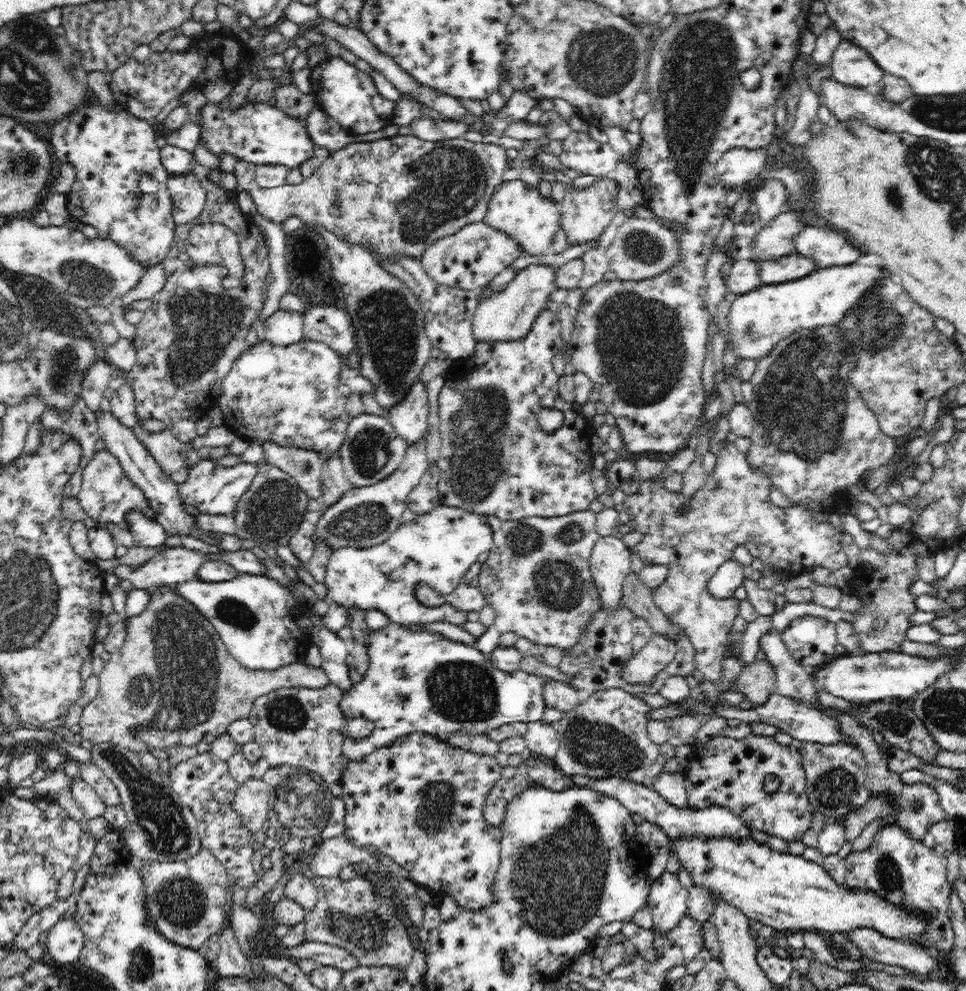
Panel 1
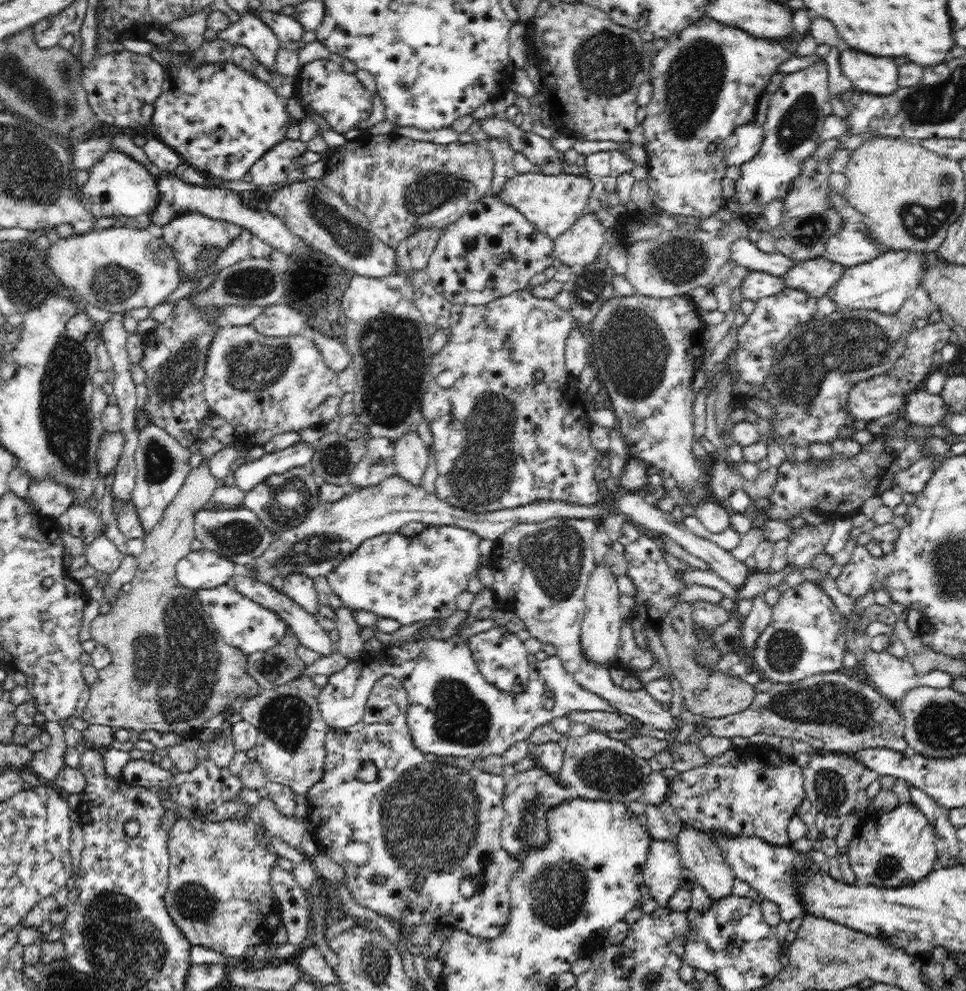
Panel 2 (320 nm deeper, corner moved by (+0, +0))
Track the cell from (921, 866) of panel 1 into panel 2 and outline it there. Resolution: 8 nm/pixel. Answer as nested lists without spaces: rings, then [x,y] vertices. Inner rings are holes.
[[[904,802],[878,816],[869,830],[855,834],[846,854],[858,883],[876,888],[902,888],[919,882],[933,871],[938,838],[935,827],[918,805]]]

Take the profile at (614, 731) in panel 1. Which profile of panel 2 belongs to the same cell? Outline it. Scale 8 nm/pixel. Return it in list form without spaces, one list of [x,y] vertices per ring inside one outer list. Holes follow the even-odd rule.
[[[595,731],[576,738],[569,737],[562,768],[555,776],[572,791],[575,798],[628,804],[643,802],[643,790],[650,772],[652,770],[646,759],[640,758],[619,740],[608,737],[606,732]]]

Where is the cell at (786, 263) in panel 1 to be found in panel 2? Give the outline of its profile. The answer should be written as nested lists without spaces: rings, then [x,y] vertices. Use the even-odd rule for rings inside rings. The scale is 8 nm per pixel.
[[[822,257],[801,261],[784,276],[786,287],[807,292],[816,299],[828,291],[842,278],[846,267]]]

